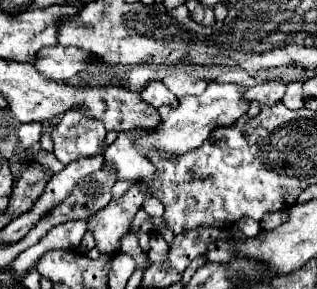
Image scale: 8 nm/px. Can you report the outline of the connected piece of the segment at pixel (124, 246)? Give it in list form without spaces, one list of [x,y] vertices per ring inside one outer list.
[[[128,232],[128,234],[124,236],[124,240],[122,240],[122,244],[120,244],[120,252],[132,256],[132,258],[136,260],[138,268],[146,268],[148,262],[150,262],[148,256],[146,256],[146,252],[140,248],[140,244],[138,244],[138,236],[136,236],[134,232]]]

